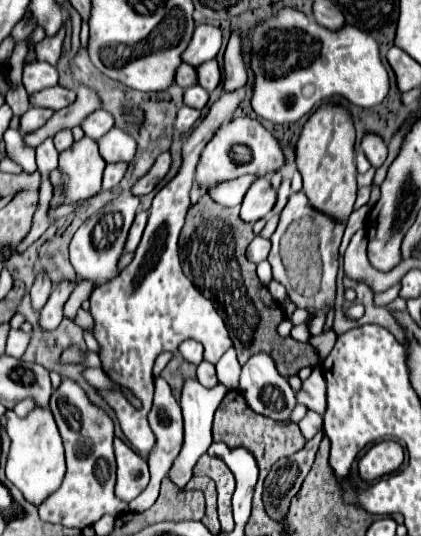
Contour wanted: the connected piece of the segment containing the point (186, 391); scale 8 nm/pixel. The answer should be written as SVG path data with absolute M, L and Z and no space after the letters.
M184 377L184 387L182 387L182 397L180 397L180 405L182 405L182 415L184 415L184 447L178 455L178 459L174 461L168 477L178 485L184 487L190 479L192 479L192 467L196 465L196 461L200 459L202 453L208 451L210 443L212 443L212 419L214 413L222 401L222 397L226 395L226 387L224 385L216 385L212 389L206 389L198 379L192 377Z

